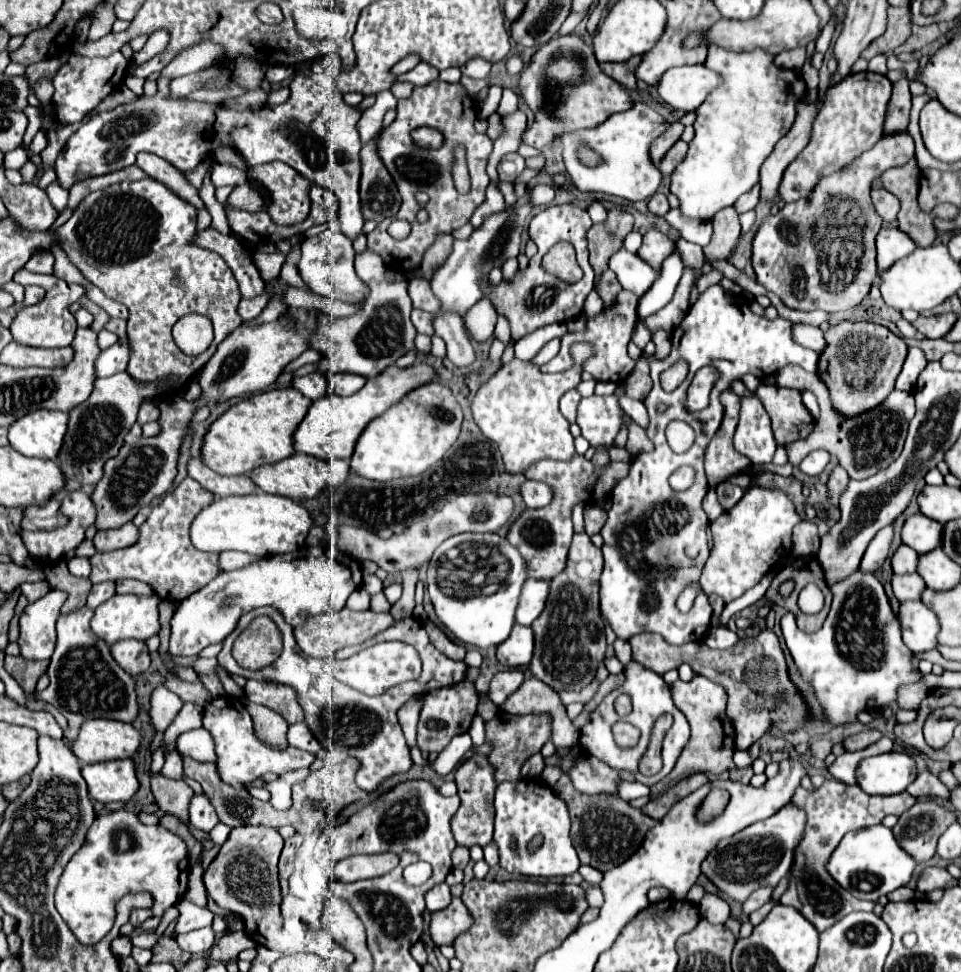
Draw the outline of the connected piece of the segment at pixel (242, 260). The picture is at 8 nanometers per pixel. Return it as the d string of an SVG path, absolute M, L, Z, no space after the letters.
M208 228L208 230L196 234L196 244L200 248L220 254L226 260L226 264L234 272L234 278L240 284L242 298L254 298L264 290L264 280L260 278L250 252L244 250L240 240L234 240L234 236L230 238L230 234L224 236L224 234Z

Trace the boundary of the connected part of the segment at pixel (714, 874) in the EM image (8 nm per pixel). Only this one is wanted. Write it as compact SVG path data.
M794 804L782 806L774 816L760 820L742 832L726 838L714 852L704 860L702 872L734 900L744 902L754 890L762 886L776 886L788 872L794 860L794 850L802 840L806 826L806 812Z

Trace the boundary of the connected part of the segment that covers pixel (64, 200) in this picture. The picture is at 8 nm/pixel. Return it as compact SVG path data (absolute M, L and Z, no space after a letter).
M56 180L56 182L52 182L52 184L46 188L46 192L48 192L54 208L56 208L58 212L64 210L64 206L68 204L68 190L62 188L62 186L58 186L58 180Z

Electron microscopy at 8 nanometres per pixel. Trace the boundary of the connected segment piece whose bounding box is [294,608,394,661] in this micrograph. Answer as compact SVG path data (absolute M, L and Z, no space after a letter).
M342 608L338 612L306 618L306 622L302 626L294 628L294 636L296 636L298 646L306 652L306 656L312 656L312 658L318 658L322 661L330 661L332 657L336 657L338 650L342 650L346 646L362 644L362 642L374 638L376 634L380 634L382 630L390 628L392 624L394 624L394 618L390 614L378 614L378 612L372 612L372 610L354 612L354 610Z

